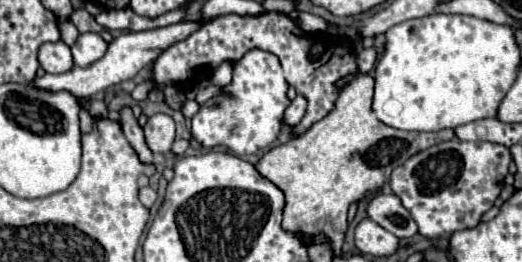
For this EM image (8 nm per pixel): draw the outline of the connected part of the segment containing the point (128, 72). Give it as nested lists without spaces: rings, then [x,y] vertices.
[[[198,19],[198,21],[180,21],[174,25],[166,25],[166,27],[158,27],[158,29],[148,29],[148,31],[126,31],[122,33],[118,39],[114,39],[108,47],[108,51],[104,53],[102,59],[98,59],[98,63],[82,69],[82,67],[72,67],[66,73],[60,75],[44,75],[40,79],[34,81],[36,87],[48,89],[48,91],[60,91],[66,89],[72,95],[80,97],[80,99],[88,99],[94,97],[100,91],[106,91],[122,81],[132,79],[140,69],[144,69],[148,63],[152,63],[164,49],[168,49],[170,45],[184,41],[186,37],[190,37],[194,31],[198,31],[206,21]]]

